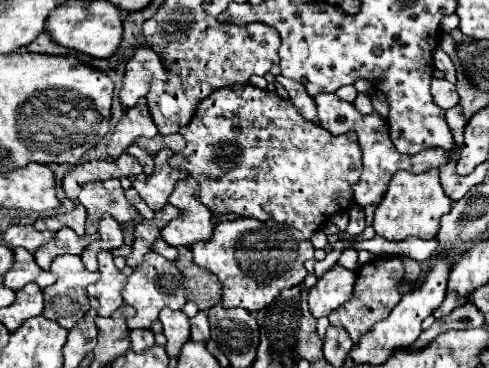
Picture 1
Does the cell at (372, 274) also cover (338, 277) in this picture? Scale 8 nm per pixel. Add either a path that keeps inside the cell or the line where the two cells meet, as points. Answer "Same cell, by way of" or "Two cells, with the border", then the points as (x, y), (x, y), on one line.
Two cells, with the border (328, 317), (332, 310), (339, 309), (340, 306), (344, 305), (344, 302), (351, 299), (357, 278), (356, 270)

